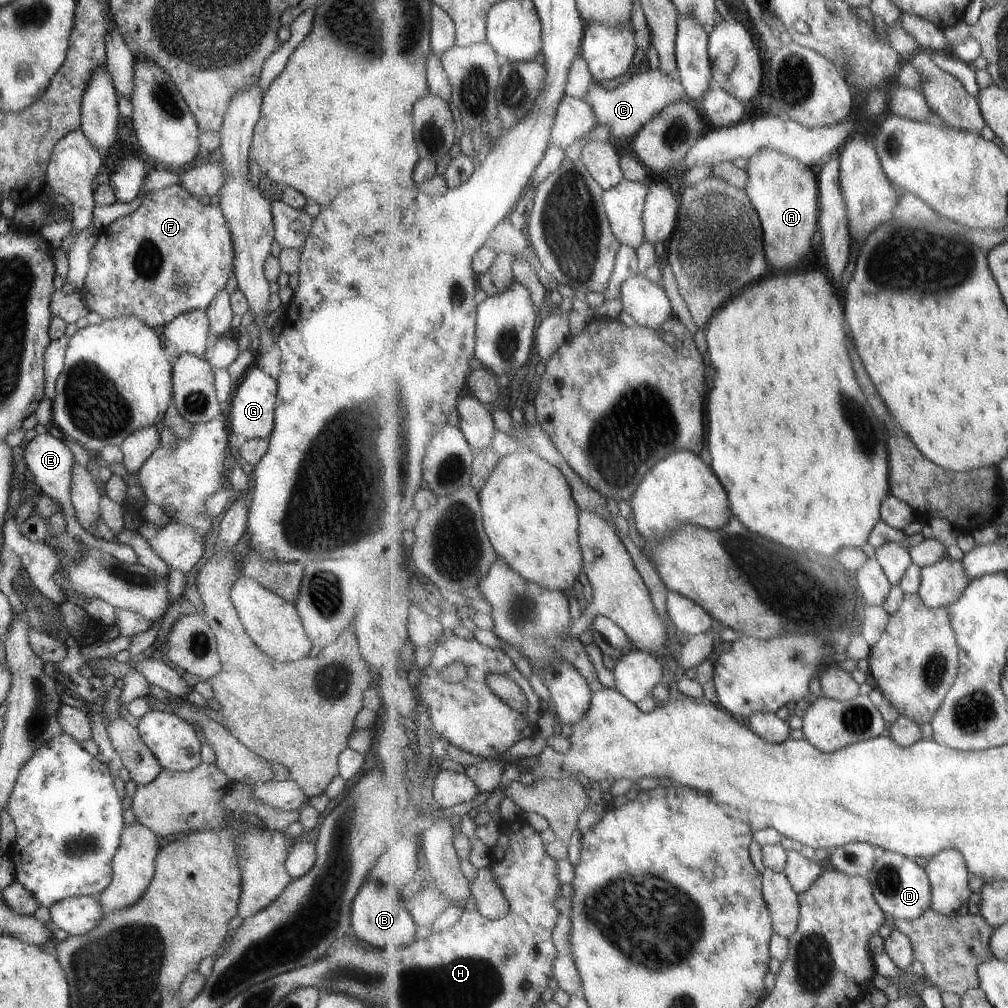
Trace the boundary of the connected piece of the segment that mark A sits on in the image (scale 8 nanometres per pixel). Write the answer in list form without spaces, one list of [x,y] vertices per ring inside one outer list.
[[[772,148],[757,151],[749,159],[746,171],[750,180],[745,190],[760,213],[769,264],[779,270],[797,266],[811,252],[819,224],[819,180],[810,166]]]

